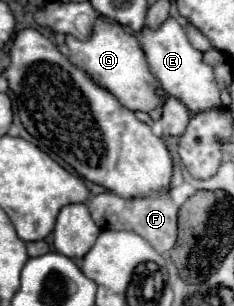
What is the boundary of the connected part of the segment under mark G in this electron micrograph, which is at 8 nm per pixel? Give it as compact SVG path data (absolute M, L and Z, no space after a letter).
M96 20L94 32L88 40L76 40L74 36L66 36L66 44L70 50L70 62L78 68L82 68L96 84L110 90L122 106L136 112L150 112L154 110L162 98L156 96L156 78L148 70L148 62L144 56L144 50L140 48L136 34L120 24L108 24L104 20Z

